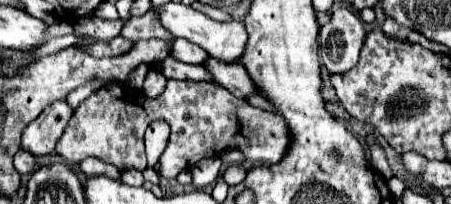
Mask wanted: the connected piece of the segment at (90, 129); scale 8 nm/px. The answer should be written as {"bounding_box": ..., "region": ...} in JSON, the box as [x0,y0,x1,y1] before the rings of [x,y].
{"bounding_box":[55,80,289,178],"region":[[[169,80],[167,88],[161,96],[157,98],[145,98],[143,102],[139,98],[131,96],[133,90],[125,90],[123,84],[109,84],[103,86],[99,90],[95,90],[87,100],[81,102],[81,106],[73,112],[63,136],[57,142],[55,152],[59,156],[63,156],[67,162],[77,164],[79,160],[87,158],[87,156],[97,156],[117,168],[123,166],[131,166],[137,170],[145,168],[145,142],[143,142],[143,134],[149,128],[151,122],[155,120],[163,120],[171,126],[171,136],[169,136],[169,144],[167,144],[167,154],[161,154],[159,160],[159,174],[163,178],[175,178],[181,170],[191,168],[193,164],[197,164],[203,158],[211,158],[221,154],[223,150],[241,150],[245,160],[251,162],[265,162],[265,164],[275,164],[283,158],[287,146],[289,146],[289,130],[287,124],[281,116],[261,110],[261,108],[253,108],[251,104],[247,104],[247,100],[243,98],[235,98],[233,94],[229,94],[229,90],[225,90],[223,86],[219,86],[217,82],[193,82],[193,80]]]}

